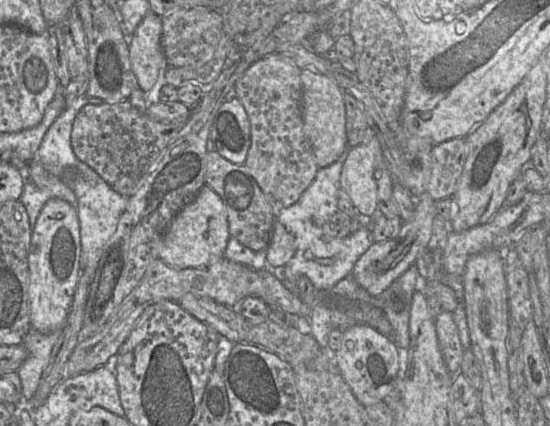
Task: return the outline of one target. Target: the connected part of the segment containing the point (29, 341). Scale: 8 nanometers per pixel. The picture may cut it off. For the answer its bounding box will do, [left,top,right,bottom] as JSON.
[17,328,63,401]

